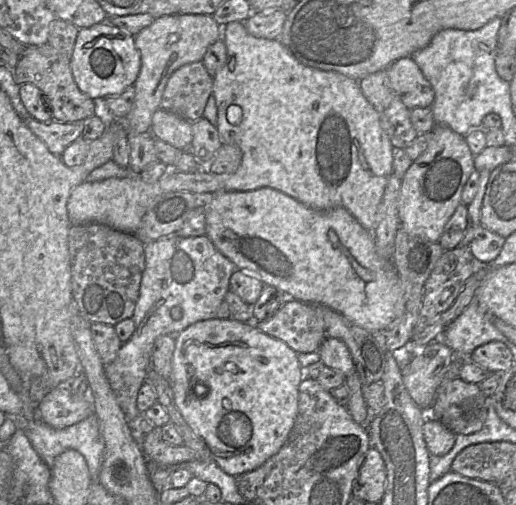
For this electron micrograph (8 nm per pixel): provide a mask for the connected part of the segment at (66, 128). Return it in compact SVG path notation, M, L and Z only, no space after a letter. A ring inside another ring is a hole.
M29 116L23 119L28 128L41 139L48 150L61 157L64 150L82 136L83 122L41 122Z

